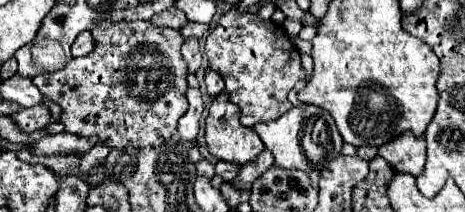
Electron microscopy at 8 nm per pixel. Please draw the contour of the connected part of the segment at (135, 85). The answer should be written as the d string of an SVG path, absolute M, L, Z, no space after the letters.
M131 21L131 23L101 23L99 27L95 27L93 31L93 39L95 39L95 49L85 55L85 57L75 57L69 61L69 65L65 65L63 69L55 71L55 73L43 73L39 77L33 77L33 83L37 85L37 89L47 97L51 99L53 103L57 103L63 113L61 113L61 123L65 125L65 131L69 133L75 133L81 137L97 137L101 143L107 143L111 149L117 149L119 153L123 155L129 155L131 161L127 161L125 165L121 165L121 169L127 169L127 167L133 167L133 159L139 157L139 151L147 145L155 145L157 149L163 147L163 143L167 143L171 139L171 135L177 131L177 121L181 115L185 115L187 111L187 97L185 97L185 91L187 91L187 65L181 57L181 45L183 45L183 37L179 31L175 29L169 29L169 27L155 27L151 25L151 21Z

